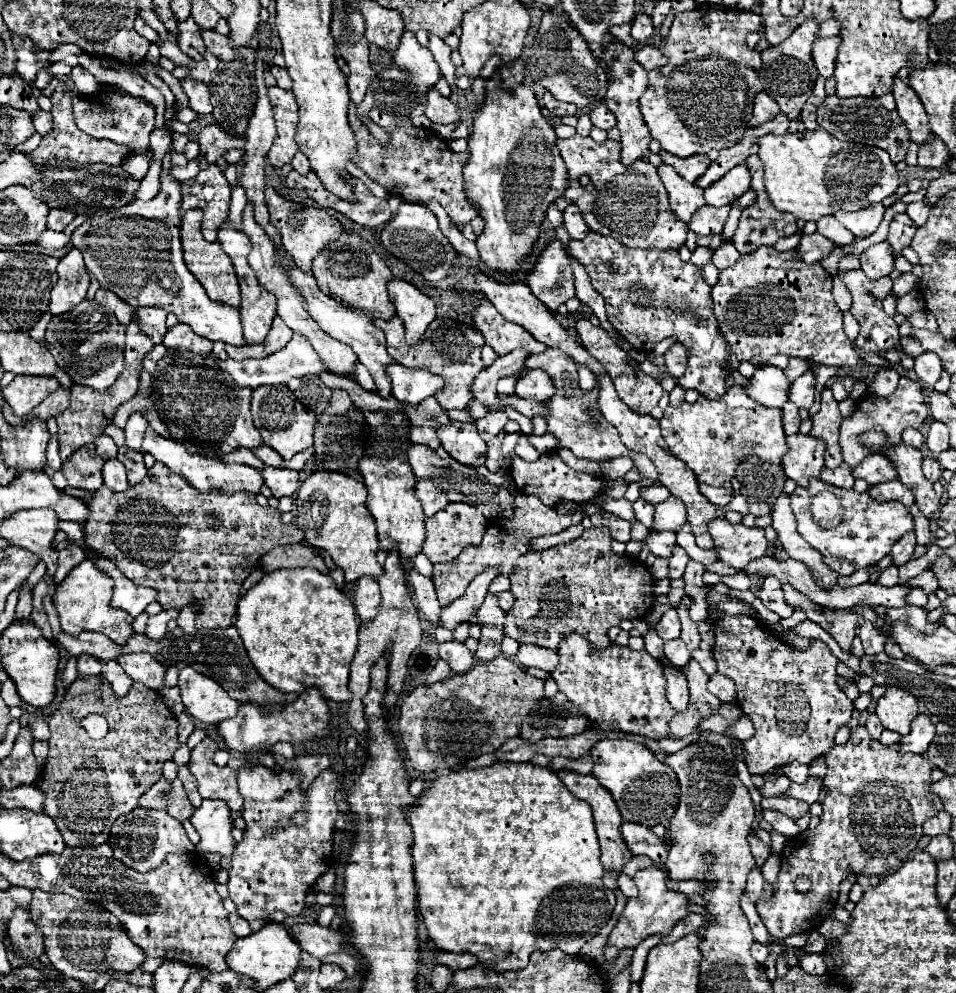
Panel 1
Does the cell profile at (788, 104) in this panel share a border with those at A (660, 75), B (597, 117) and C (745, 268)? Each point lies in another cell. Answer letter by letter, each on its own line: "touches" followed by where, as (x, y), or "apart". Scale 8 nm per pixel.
A: touches (759, 71)
B: apart
C: apart

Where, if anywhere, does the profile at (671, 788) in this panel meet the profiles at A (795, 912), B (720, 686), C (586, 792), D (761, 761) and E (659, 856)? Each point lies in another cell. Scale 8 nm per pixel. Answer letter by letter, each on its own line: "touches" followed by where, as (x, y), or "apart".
A: apart
B: apart
C: touches (610, 795)
D: apart
E: touches (638, 823)

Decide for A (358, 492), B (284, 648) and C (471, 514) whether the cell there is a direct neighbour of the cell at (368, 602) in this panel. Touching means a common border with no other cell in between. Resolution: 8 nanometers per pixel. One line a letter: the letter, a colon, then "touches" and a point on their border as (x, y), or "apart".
A: touches (365, 575)
B: touches (355, 608)
C: apart

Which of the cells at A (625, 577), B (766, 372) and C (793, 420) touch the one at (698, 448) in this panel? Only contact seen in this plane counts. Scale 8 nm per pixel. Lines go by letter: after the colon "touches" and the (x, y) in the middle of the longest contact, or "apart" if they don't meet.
A: apart
B: touches (758, 402)
C: touches (782, 422)

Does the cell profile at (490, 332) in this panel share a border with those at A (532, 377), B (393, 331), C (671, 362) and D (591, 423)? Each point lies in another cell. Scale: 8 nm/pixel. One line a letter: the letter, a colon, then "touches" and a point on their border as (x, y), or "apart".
A: apart
B: touches (480, 332)
C: apart
D: touches (538, 352)

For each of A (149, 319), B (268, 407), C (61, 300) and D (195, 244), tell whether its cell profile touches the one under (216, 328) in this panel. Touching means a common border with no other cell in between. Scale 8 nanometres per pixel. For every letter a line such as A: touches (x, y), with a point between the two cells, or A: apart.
A: touches (153, 306)
B: apart
C: touches (82, 257)
D: touches (194, 275)

